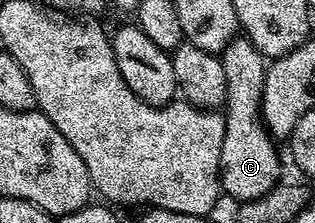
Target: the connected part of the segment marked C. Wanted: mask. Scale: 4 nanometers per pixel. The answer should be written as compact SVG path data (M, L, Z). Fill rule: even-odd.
M243 36L233 38L224 47L219 59L226 72L220 185L223 193L236 198L239 203L249 202L270 192L270 188L277 185L281 177L280 158L276 155L277 143L260 116L266 59L258 52L258 48L254 48L252 41Z

